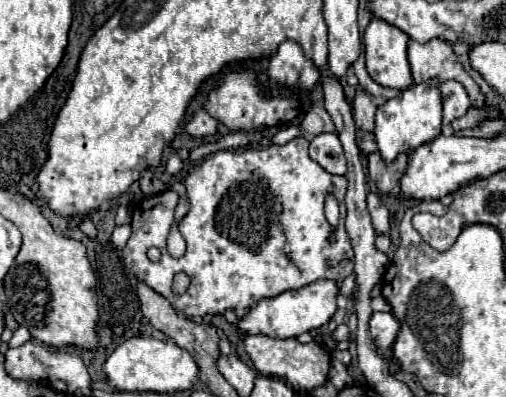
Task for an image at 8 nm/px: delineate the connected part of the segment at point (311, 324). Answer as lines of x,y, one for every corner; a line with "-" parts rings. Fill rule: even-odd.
323,279
323,281
315,281
307,287
301,287
297,291
285,291
277,297
267,297
267,299
259,299
259,303
255,303
239,321
237,321
237,329
245,335
267,335
267,337
279,337
279,339
287,339
287,337
299,337
305,331
313,331
319,329
321,325
325,325
335,309
337,309
337,285
335,281

